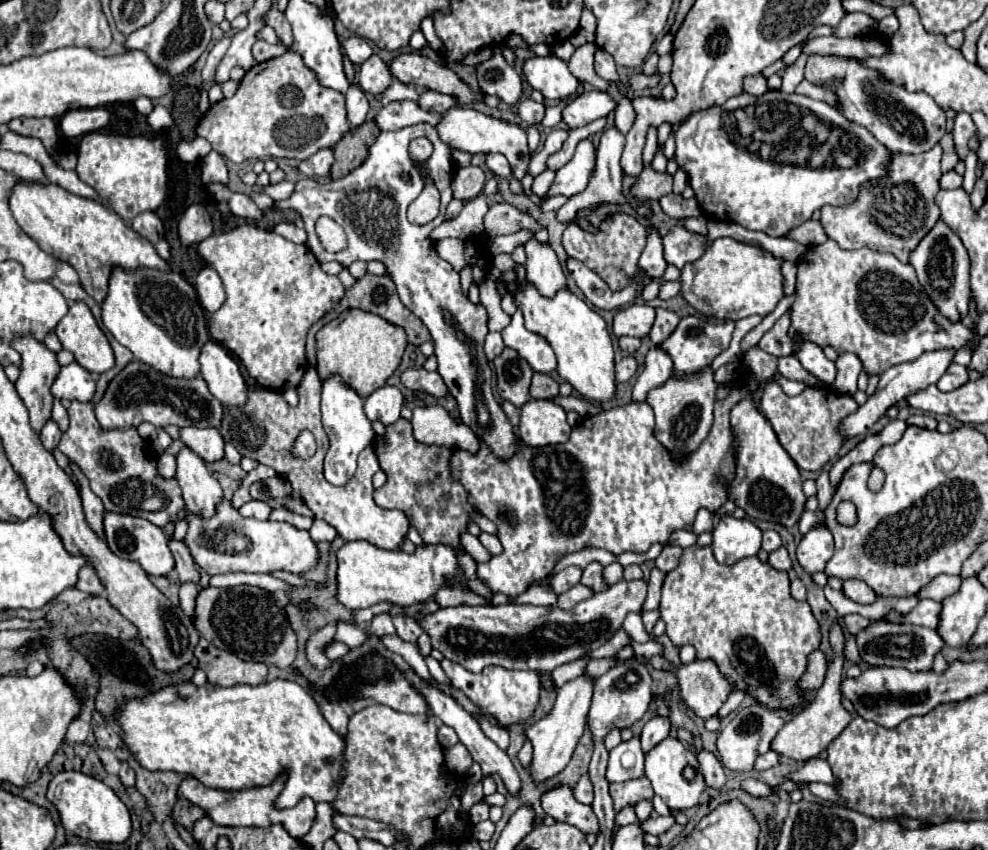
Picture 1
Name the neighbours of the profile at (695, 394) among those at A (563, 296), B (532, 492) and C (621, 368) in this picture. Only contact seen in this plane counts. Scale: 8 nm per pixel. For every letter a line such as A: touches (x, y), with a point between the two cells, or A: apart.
A: apart
B: touches (667, 449)
C: apart

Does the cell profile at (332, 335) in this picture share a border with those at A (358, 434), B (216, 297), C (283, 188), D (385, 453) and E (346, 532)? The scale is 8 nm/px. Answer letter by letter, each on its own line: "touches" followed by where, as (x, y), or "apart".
A: touches (345, 382)
B: apart
C: apart
D: apart
E: touches (318, 374)

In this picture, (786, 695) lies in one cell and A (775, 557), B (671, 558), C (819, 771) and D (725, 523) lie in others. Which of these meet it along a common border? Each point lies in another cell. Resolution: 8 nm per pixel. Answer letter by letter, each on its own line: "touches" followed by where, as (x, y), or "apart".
A: touches (774, 567)
B: touches (678, 562)
C: apart
D: touches (727, 563)

